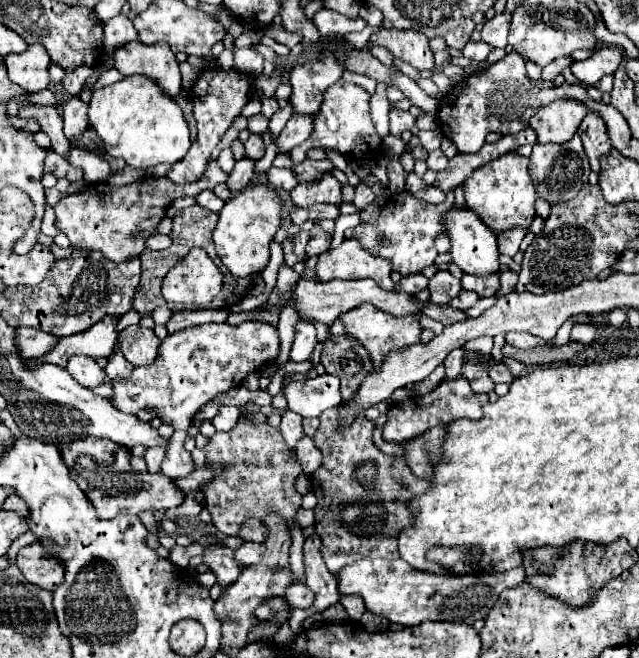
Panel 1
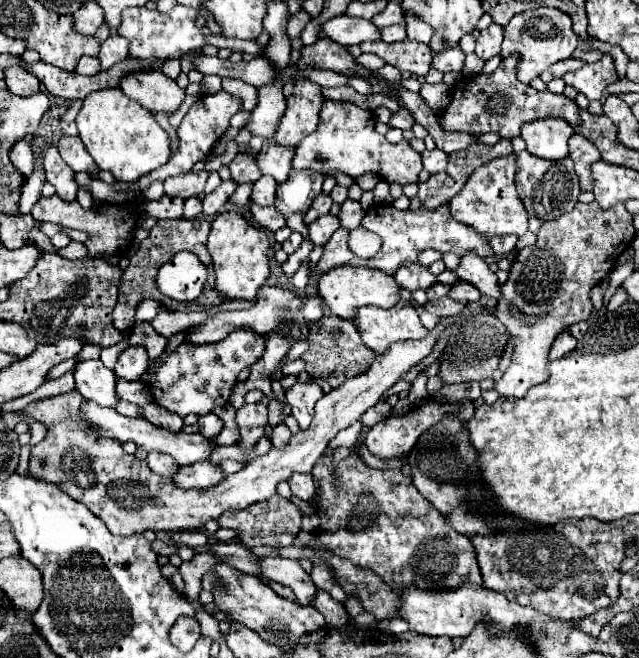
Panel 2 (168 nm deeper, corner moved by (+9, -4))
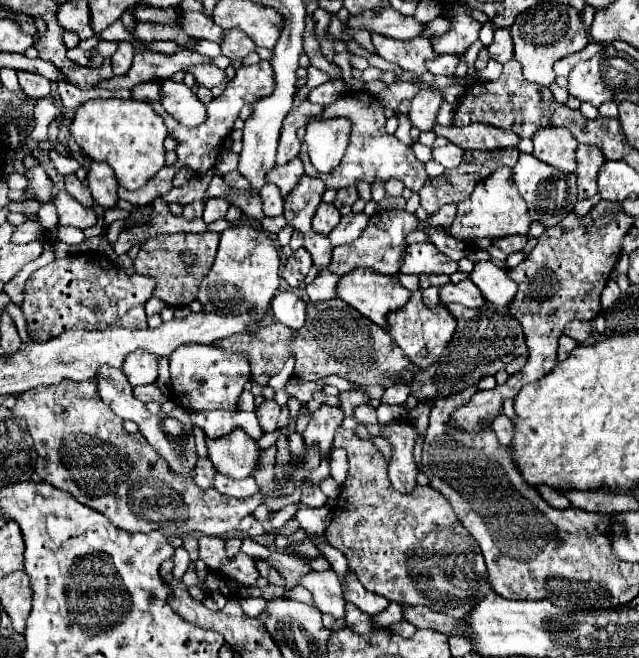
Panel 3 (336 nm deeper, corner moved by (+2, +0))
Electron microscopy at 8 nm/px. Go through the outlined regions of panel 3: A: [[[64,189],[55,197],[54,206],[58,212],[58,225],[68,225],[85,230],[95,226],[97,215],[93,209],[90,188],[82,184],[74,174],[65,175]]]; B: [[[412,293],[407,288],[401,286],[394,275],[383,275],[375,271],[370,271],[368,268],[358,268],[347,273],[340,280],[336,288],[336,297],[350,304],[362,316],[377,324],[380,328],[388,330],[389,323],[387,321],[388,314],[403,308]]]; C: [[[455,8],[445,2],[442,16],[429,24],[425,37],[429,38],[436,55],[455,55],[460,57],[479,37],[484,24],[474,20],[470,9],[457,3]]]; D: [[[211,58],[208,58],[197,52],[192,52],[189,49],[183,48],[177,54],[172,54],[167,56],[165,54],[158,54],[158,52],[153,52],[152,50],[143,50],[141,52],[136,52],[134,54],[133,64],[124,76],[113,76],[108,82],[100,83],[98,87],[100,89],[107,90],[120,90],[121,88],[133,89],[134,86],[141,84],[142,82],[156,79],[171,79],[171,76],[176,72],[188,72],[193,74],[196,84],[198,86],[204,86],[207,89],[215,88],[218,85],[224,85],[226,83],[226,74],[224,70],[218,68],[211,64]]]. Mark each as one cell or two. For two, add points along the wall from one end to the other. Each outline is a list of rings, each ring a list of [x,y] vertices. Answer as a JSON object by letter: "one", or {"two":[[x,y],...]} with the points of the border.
{"A":{"two":[[64,188],[85,207],[92,208]]},"B":"one","C":{"two":[[442,16],[444,15],[451,22],[449,29],[445,33],[435,34],[431,39]]},"D":{"two":[[210,63],[194,64],[182,71]]}}

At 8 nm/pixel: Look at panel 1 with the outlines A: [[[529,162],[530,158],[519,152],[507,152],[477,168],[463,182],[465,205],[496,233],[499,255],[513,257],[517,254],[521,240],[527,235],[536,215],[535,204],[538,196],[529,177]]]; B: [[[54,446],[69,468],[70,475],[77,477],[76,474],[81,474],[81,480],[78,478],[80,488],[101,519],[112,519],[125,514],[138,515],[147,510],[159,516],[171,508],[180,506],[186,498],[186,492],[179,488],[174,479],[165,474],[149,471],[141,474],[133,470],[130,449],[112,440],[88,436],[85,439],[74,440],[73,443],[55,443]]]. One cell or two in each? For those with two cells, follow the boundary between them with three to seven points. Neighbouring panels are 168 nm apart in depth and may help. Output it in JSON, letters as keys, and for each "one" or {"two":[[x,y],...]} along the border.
{"A":{"two":[[527,229],[517,226],[496,233]]},"B":"one"}

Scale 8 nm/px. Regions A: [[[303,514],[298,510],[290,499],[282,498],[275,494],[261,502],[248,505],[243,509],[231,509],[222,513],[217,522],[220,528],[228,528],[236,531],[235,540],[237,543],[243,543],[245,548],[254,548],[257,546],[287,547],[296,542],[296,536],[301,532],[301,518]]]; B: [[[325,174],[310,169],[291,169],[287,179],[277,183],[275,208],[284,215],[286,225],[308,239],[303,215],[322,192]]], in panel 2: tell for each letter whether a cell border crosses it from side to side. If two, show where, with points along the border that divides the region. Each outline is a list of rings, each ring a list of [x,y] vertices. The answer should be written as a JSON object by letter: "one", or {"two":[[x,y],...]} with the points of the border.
{"A":"one","B":"one"}

